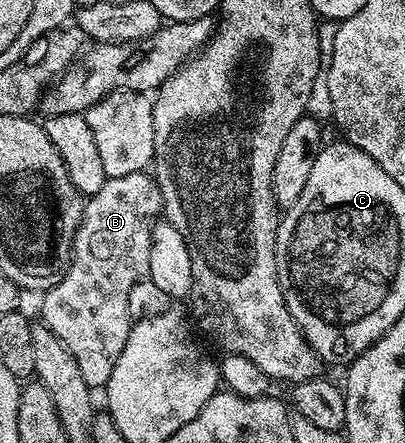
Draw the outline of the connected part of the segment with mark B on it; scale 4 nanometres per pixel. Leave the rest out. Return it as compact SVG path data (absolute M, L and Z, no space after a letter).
M140 172L129 176L117 176L108 178L106 184L101 188L101 192L90 195L86 199L83 207L83 218L79 221L79 227L75 233L75 242L71 245L71 261L66 267L65 273L60 277L56 286L51 286L42 295L43 303L39 306L39 314L42 325L47 326L69 348L73 360L77 360L77 368L81 368L81 376L85 376L85 384L93 388L106 387L109 376L113 376L113 368L117 364L117 356L121 356L121 348L125 348L125 340L129 340L129 332L133 325L133 319L129 316L129 291L135 282L142 282L147 278L149 272L149 244L151 243L151 229L155 226L163 208L163 197L159 191L159 185L155 183L154 177L150 173Z

